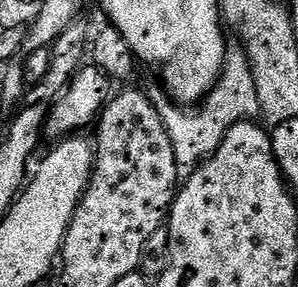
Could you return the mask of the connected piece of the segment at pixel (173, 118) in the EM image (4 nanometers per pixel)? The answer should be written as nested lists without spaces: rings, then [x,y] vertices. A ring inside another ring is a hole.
[[[226,50],[225,64],[216,85],[209,94],[196,105],[174,103],[164,90],[152,92],[153,104],[161,114],[163,125],[167,129],[167,137],[171,137],[171,149],[175,149],[175,165],[178,176],[188,177],[205,159],[209,159],[223,145],[223,137],[227,137],[227,129],[231,125],[253,121],[261,115],[259,93],[255,89],[255,73],[249,64],[244,50]]]

